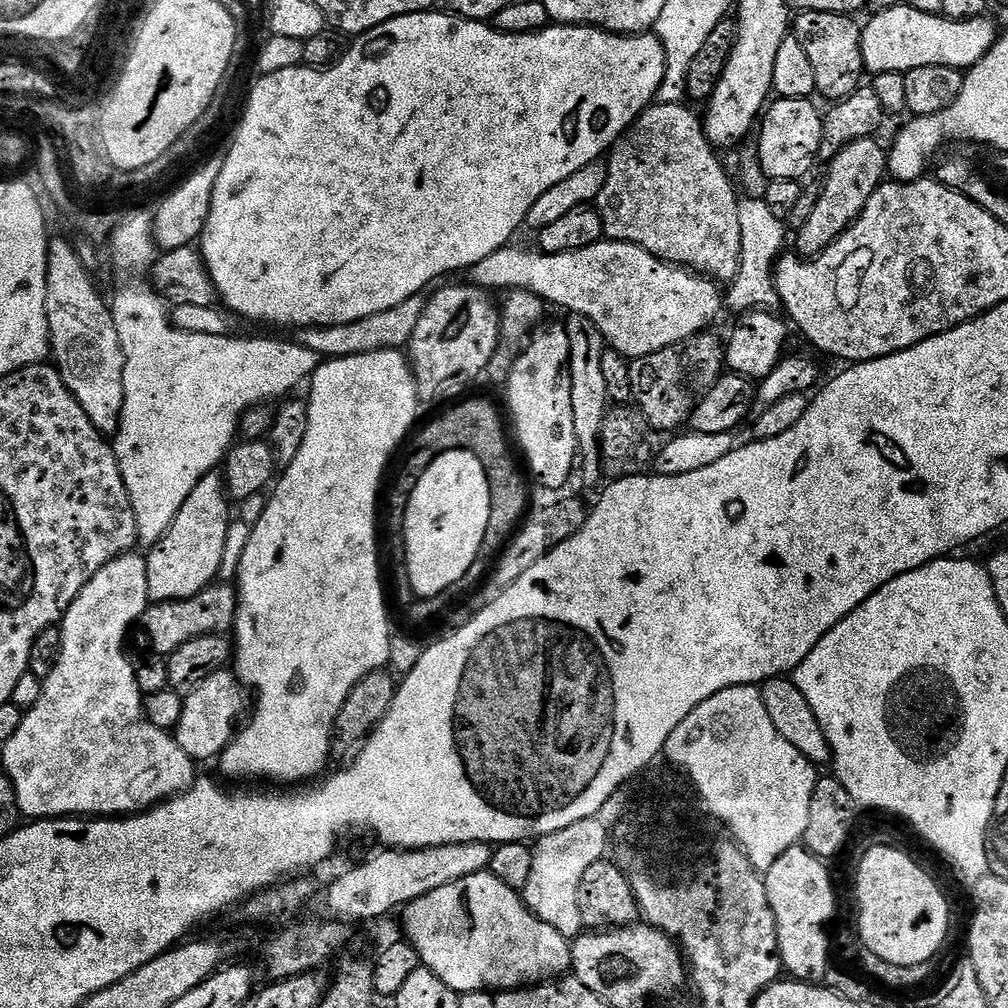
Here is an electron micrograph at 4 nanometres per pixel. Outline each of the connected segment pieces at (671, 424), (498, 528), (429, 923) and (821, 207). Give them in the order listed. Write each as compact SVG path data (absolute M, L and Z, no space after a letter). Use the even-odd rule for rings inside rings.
M702 331L674 346L666 346L649 356L637 356L631 361L632 400L650 426L661 434L672 434L683 429L691 421L692 411L700 399L716 385L720 376L725 375L725 345L721 337L719 340L710 333Z
M464 398L453 403L447 410L441 411L444 412L441 416L434 417L420 433L418 433L419 431L415 433L415 436L417 435L416 449L409 454L408 461L405 462L404 469L401 470L400 477L396 480L396 488L400 492L404 492L403 494L411 494L418 478L430 466L434 454L449 452L450 450L466 450L473 452L478 458L478 462L482 462L492 491L490 522L486 526L484 541L474 566L470 566L468 573L456 583L455 587L457 593L469 592L472 594L481 587L482 581L490 571L490 565L499 557L504 545L512 539L516 529L525 519L529 508L528 488L524 485L525 473L518 460L518 465L516 465L516 460L512 457L513 445L510 443L509 433L508 436L504 433L505 417L502 412L502 417L500 417L499 410L488 400L468 399ZM508 440L510 445L508 445ZM519 467L522 473L520 473Z
M490 870L470 874L459 882L450 882L439 890L430 890L412 904L405 904L404 932L409 944L418 950L423 967L430 969L446 986L458 994L470 992L506 992L517 988L531 988L563 977L572 967L572 946L554 926L533 916L524 906L521 893L506 886Z
M873 138L871 140L850 142L850 146L846 146L827 165L828 173L824 176L824 182L822 181L818 204L815 206L814 211L812 211L810 218L807 218L806 224L794 236L797 248L795 248L795 251L801 257L815 258L824 253L858 219L866 206L866 202L870 202L872 195L880 189L881 184L885 183L886 173L888 172L888 152L885 145L883 148L878 141L879 139Z

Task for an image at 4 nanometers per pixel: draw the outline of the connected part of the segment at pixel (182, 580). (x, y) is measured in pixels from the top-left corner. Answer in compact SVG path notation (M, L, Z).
M216 470L207 472L194 486L194 490L190 490L190 494L184 497L182 510L178 510L178 514L174 514L174 522L170 522L170 530L166 530L166 534L162 534L162 538L158 543L151 545L147 549L146 559L148 565L146 566L146 582L148 583L149 601L161 604L167 600L185 600L201 592L203 588L208 587L209 584L213 583L219 577L220 567L222 566L222 554L226 550L226 534L228 533L228 527L230 527L234 519L233 513L228 513L228 504L230 505L230 497L224 487L223 475Z

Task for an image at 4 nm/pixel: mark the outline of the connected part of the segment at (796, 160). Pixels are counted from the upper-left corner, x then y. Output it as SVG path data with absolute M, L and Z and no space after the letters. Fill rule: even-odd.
M811 99L806 100L781 100L767 105L763 113L762 121L758 126L758 143L760 146L760 158L762 169L765 170L769 180L799 180L805 179L804 175L812 168L812 163L817 163L820 154L820 143L822 142L822 126L824 118L821 109L812 105Z

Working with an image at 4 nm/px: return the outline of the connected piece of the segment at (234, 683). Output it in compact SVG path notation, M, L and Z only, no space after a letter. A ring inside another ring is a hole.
M228 668L210 674L206 682L194 686L194 690L184 696L182 718L178 718L174 729L174 739L178 746L182 746L182 750L186 750L186 754L190 754L192 760L215 761L236 737L238 725L241 723L240 715L244 712L244 695L246 689L239 676Z

